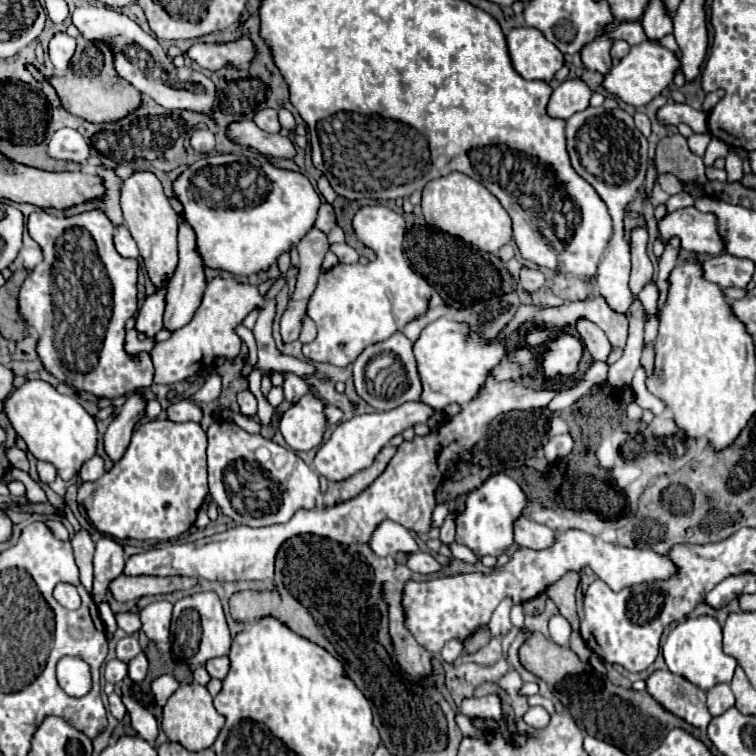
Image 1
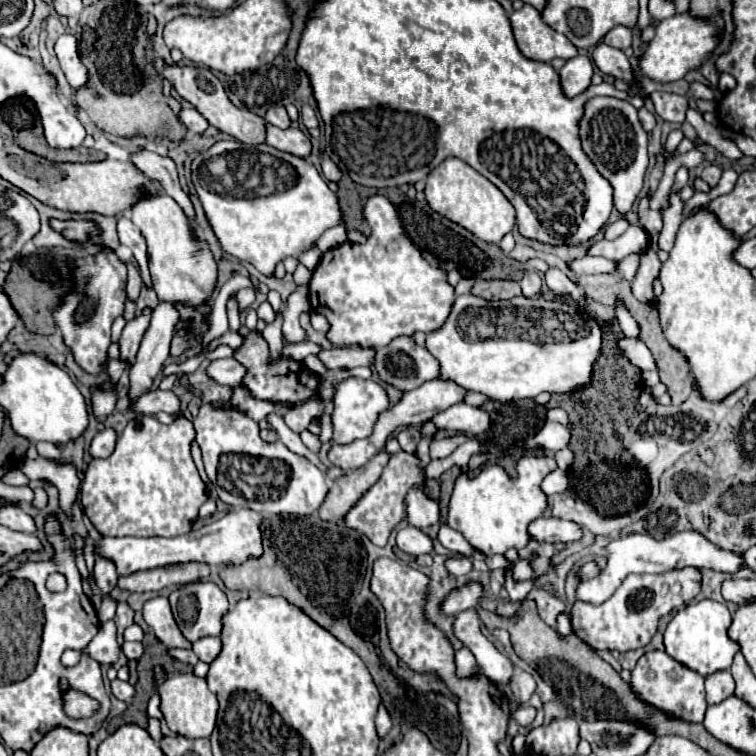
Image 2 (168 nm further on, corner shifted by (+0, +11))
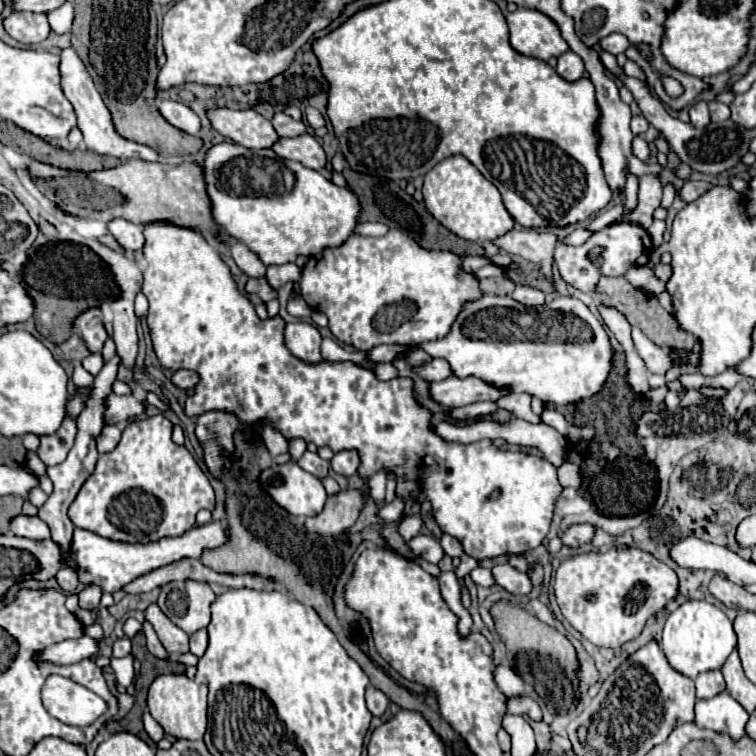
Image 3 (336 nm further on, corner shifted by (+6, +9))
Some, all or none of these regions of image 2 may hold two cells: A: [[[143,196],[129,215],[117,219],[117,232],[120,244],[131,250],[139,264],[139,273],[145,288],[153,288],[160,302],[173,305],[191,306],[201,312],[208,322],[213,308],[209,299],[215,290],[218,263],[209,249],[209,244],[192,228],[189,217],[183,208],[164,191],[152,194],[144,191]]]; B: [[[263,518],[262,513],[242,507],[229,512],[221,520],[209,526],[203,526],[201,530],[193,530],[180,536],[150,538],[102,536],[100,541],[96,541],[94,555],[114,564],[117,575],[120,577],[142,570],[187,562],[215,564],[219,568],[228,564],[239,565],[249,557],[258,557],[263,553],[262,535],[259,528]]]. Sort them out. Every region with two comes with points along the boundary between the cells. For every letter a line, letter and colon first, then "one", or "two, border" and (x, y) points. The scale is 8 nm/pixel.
A: two, border (129, 215), (129, 219), (144, 237), (146, 243), (147, 266), (152, 287)
B: one

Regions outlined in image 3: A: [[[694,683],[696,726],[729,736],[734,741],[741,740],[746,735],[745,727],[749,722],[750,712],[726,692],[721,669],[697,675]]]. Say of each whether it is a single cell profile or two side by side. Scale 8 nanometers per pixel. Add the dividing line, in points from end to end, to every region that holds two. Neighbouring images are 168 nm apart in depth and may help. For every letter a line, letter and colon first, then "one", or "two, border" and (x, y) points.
A: two, border (725, 692), (721, 691), (705, 699), (696, 699)

